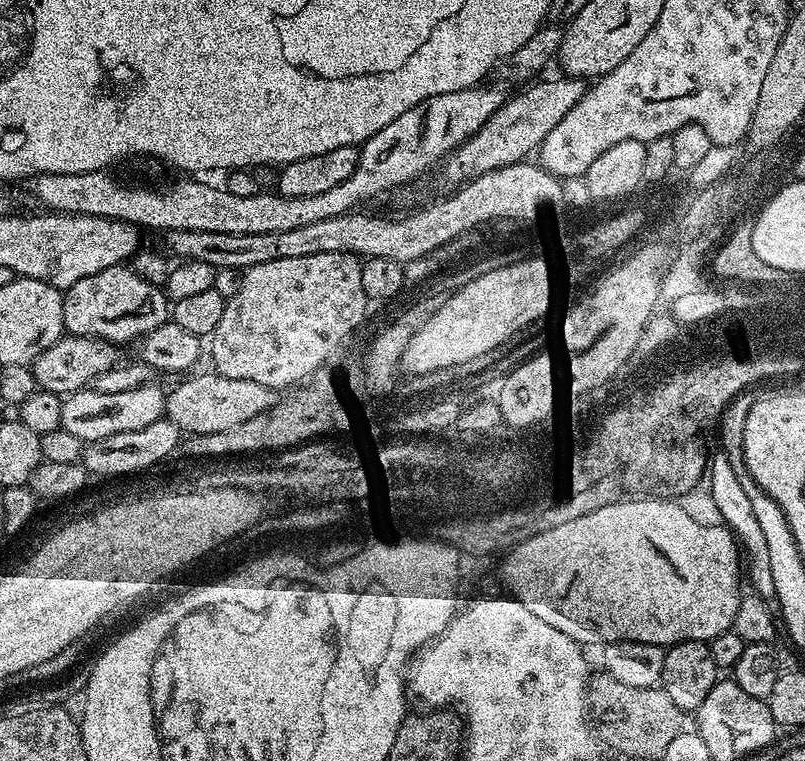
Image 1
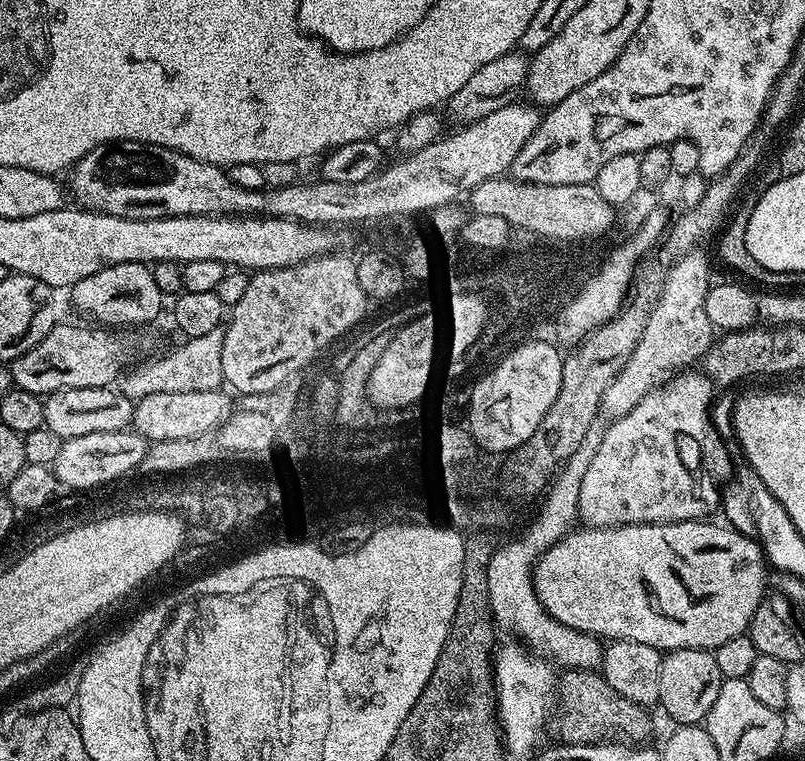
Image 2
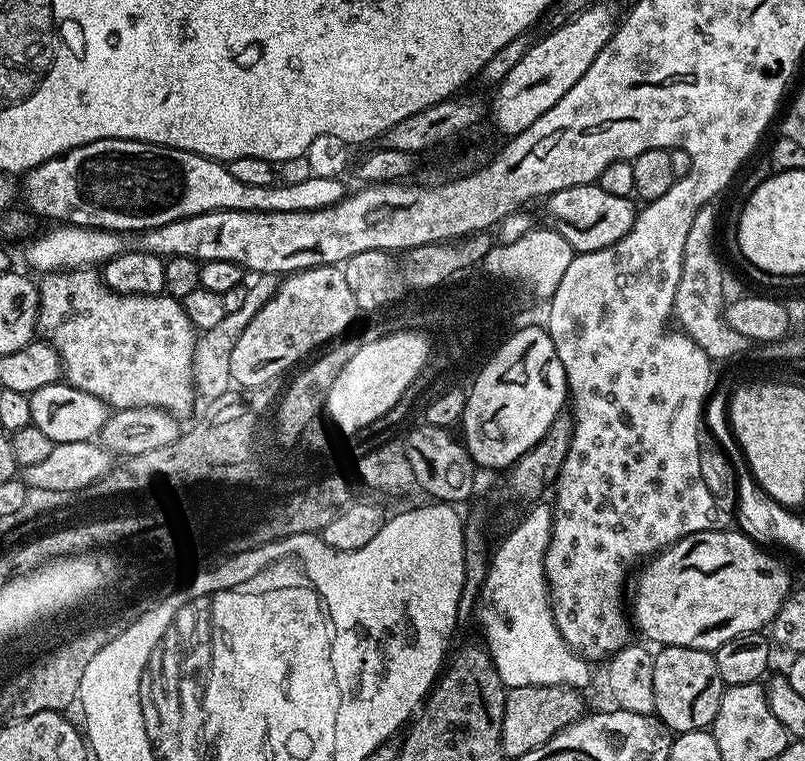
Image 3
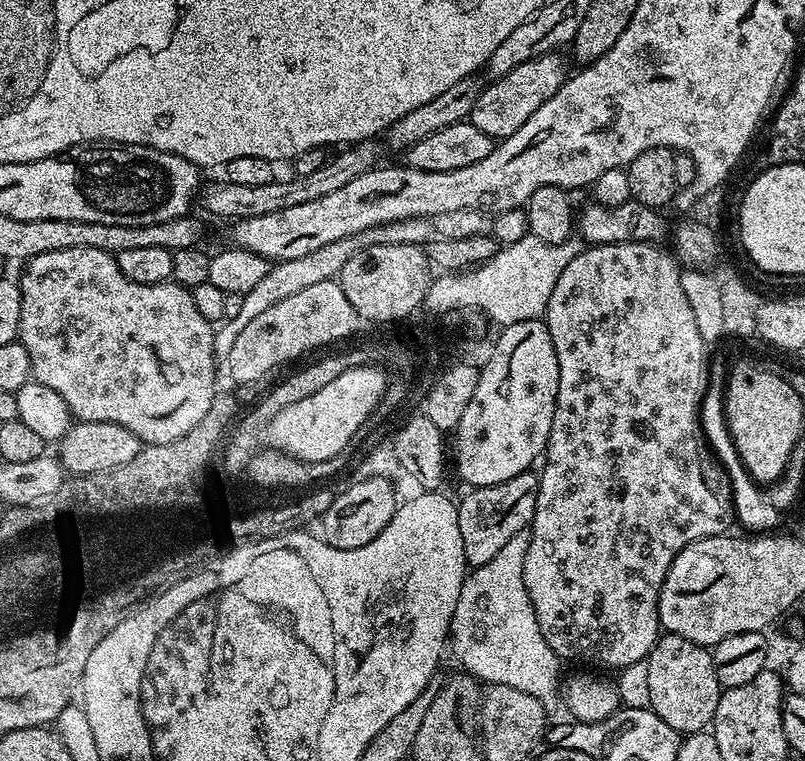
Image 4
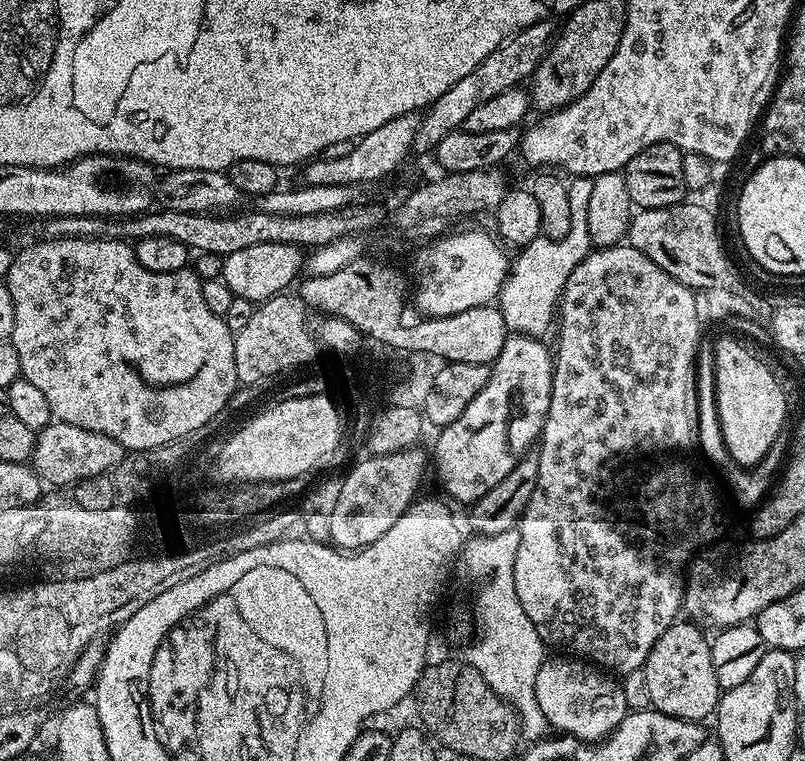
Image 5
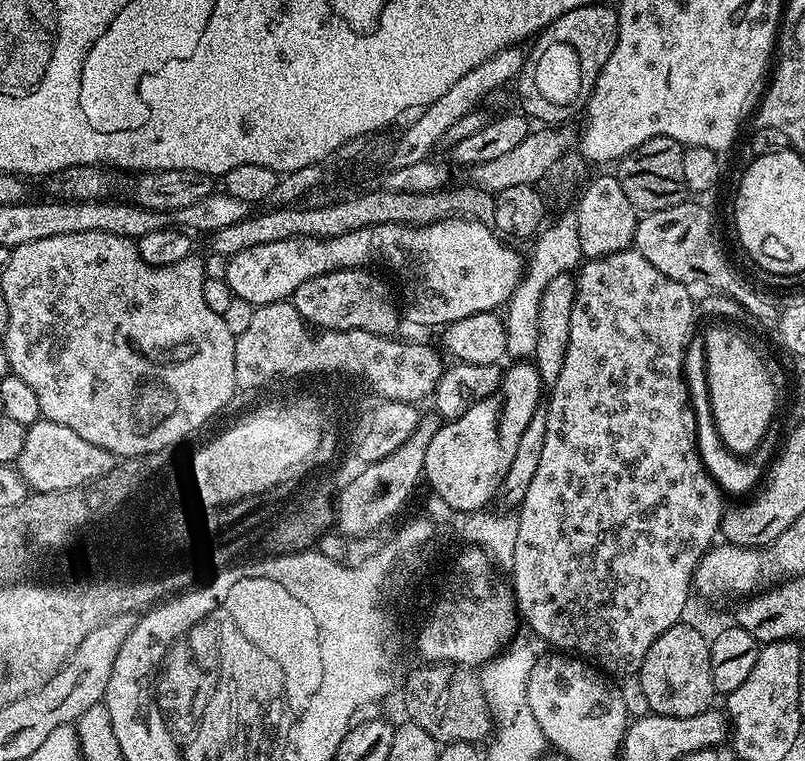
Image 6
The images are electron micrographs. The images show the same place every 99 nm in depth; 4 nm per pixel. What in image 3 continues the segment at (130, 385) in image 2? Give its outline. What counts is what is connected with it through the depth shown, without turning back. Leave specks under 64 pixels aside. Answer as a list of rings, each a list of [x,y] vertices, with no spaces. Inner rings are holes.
[[[259,273],[253,280],[253,284],[247,287],[245,301],[235,312],[228,312],[223,316],[213,329],[201,333],[196,339],[194,358],[192,359],[192,383],[196,393],[201,399],[208,402],[216,402],[224,398],[228,388],[232,386],[232,375],[230,374],[230,355],[242,331],[253,320],[254,314],[258,312],[269,301],[269,298],[279,288],[279,277],[275,273]]]

